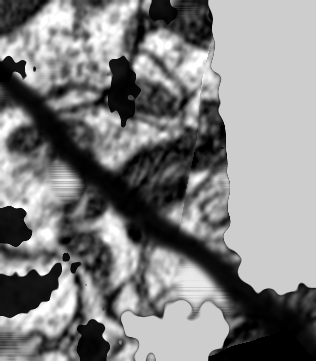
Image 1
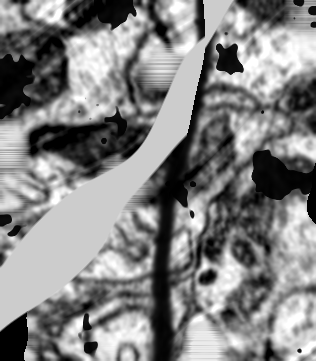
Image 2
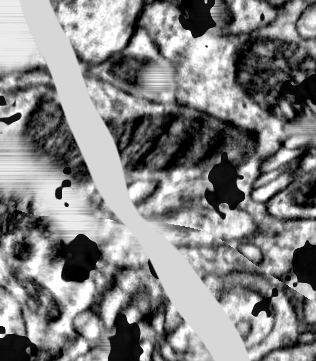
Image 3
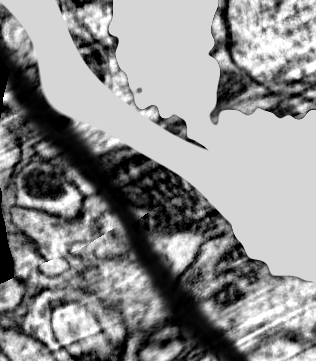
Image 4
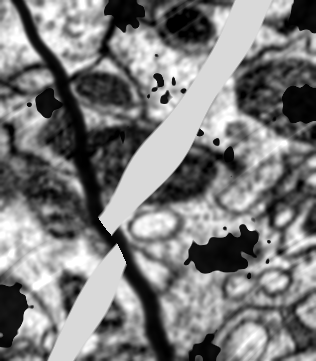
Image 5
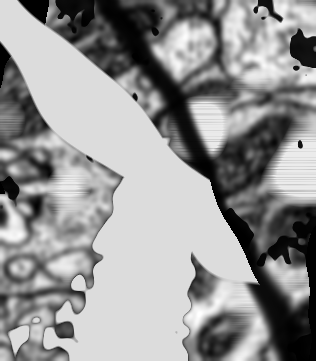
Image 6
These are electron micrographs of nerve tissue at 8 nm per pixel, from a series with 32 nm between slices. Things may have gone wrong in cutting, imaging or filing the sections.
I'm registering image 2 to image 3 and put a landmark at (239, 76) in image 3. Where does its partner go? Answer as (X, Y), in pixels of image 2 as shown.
(60, 77)

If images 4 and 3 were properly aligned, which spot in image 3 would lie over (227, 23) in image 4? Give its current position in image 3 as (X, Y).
(139, 12)

